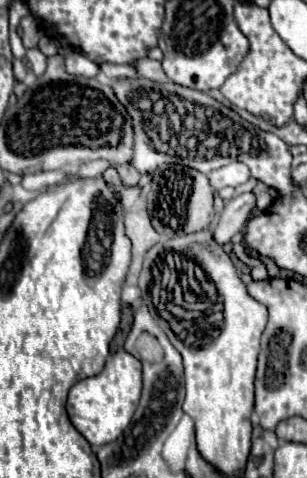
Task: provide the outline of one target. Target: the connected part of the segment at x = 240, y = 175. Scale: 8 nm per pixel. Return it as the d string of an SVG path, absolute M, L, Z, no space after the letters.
M234 161L234 163L226 165L226 167L220 167L220 169L212 171L210 173L210 185L214 189L222 189L222 187L228 187L228 185L238 187L238 185L246 183L250 177L252 177L250 169L244 163Z

